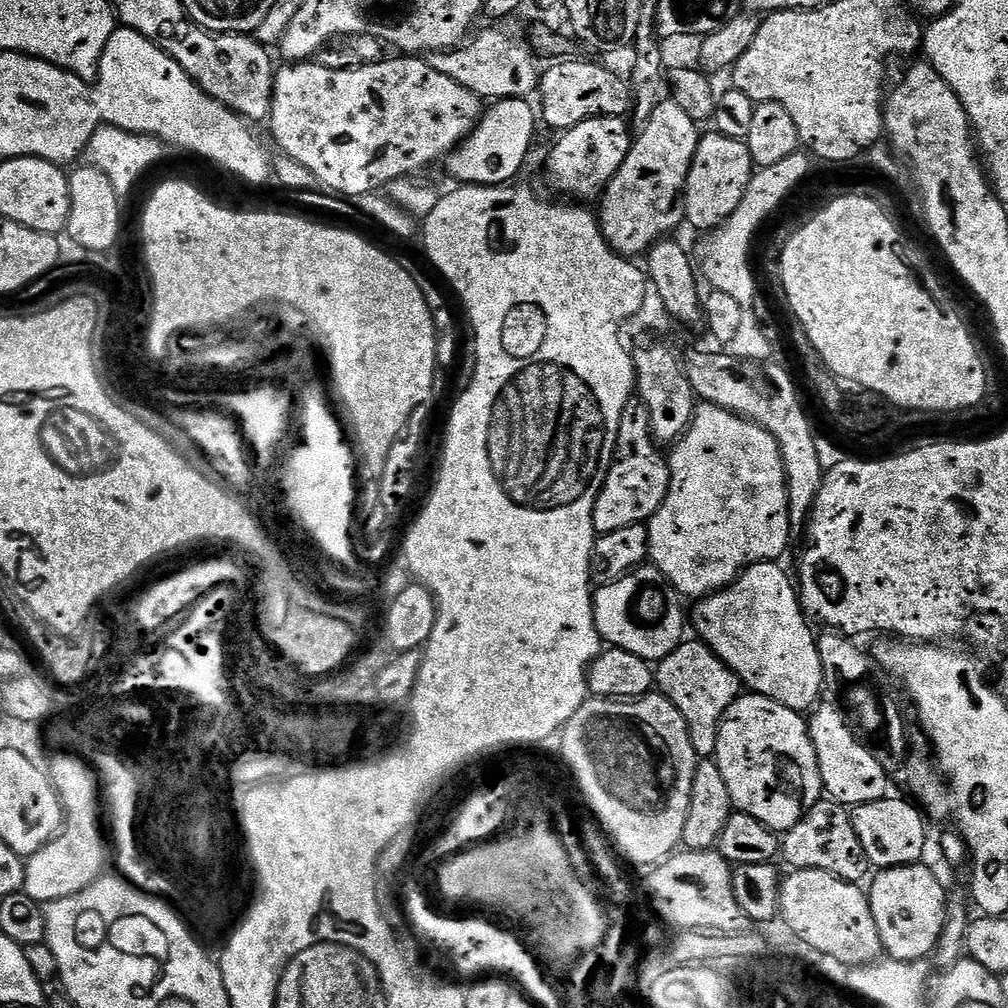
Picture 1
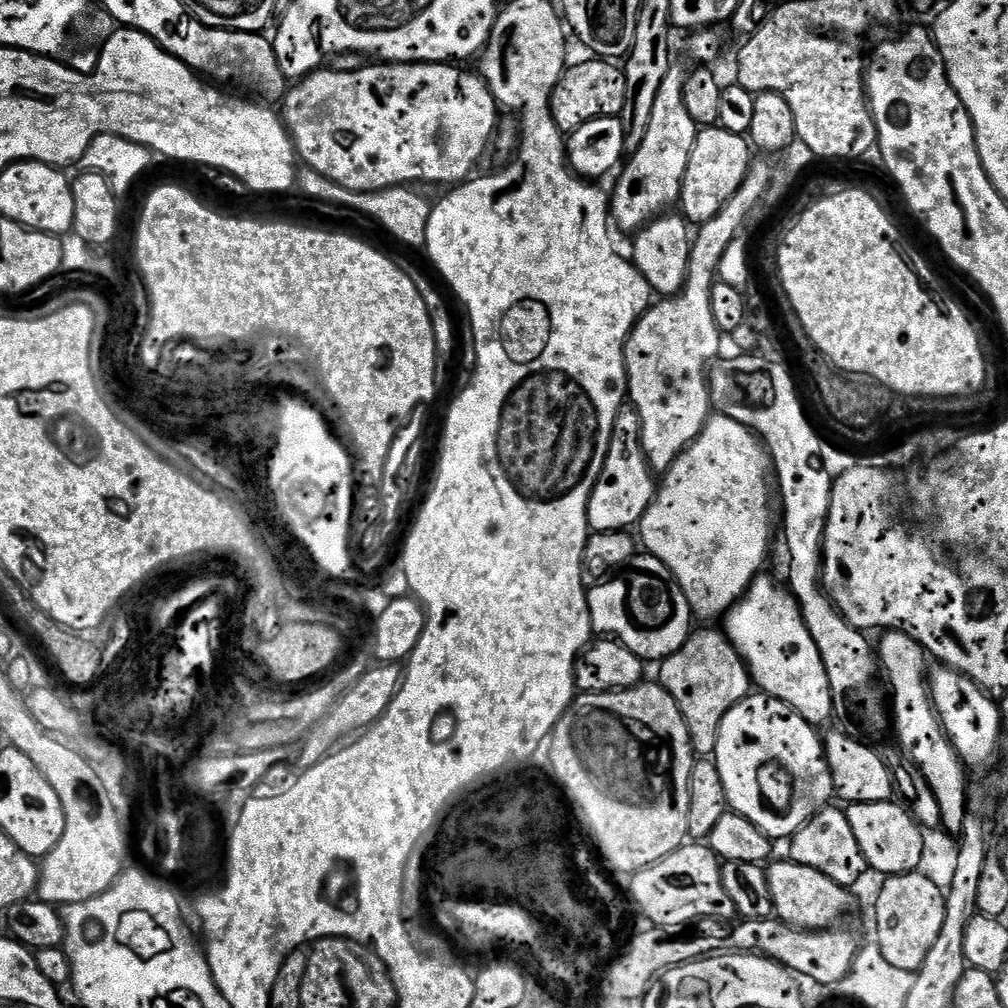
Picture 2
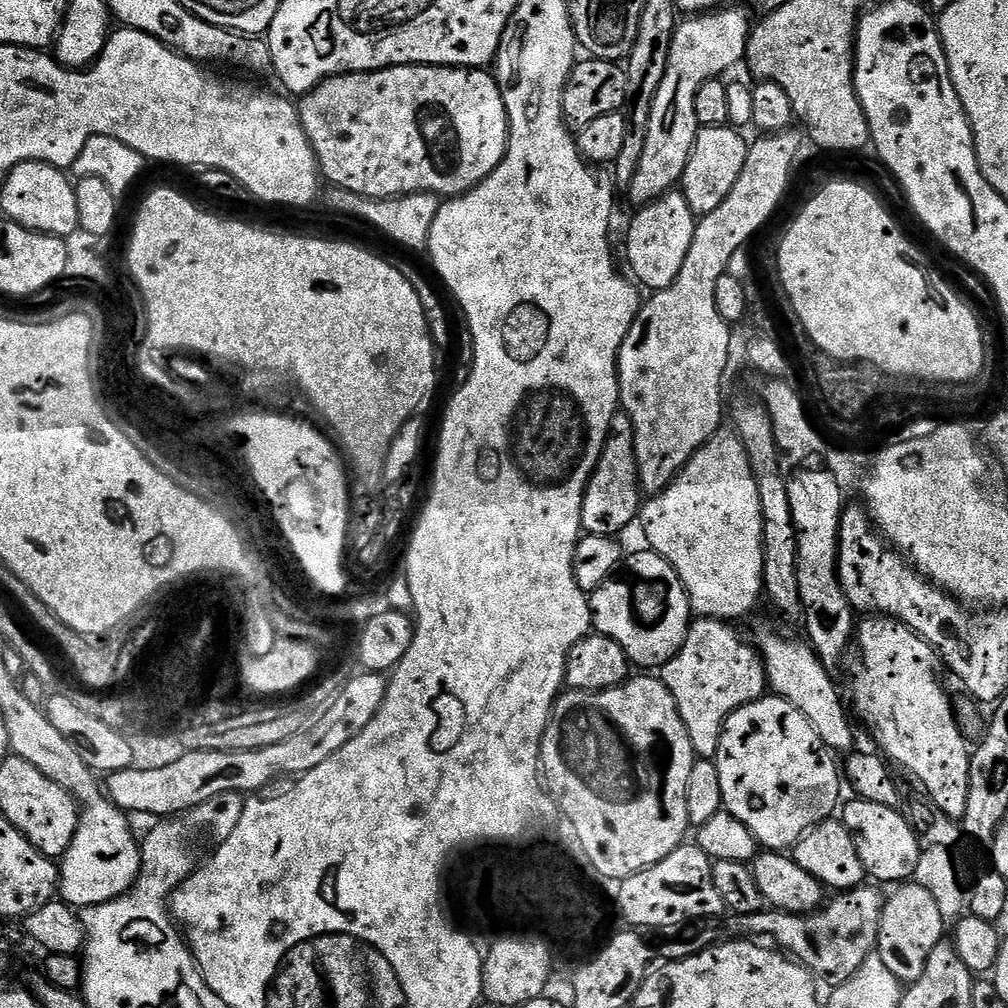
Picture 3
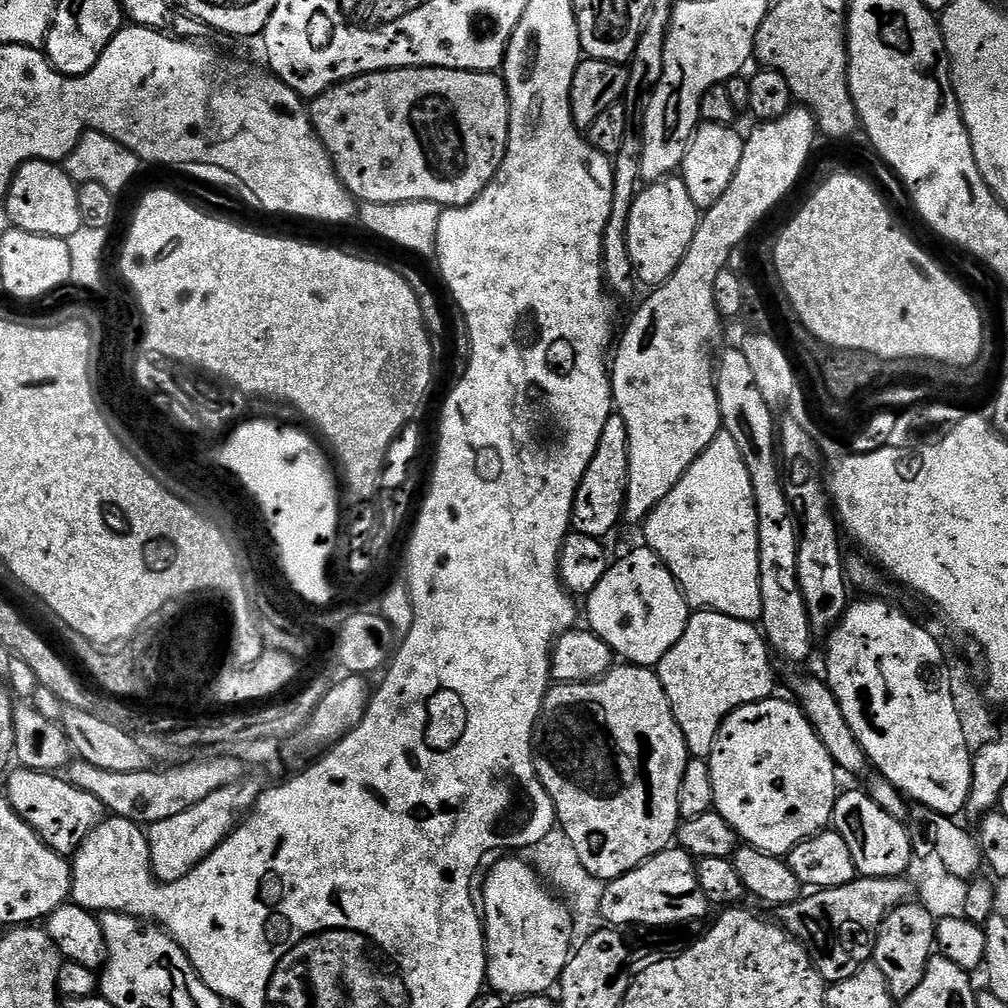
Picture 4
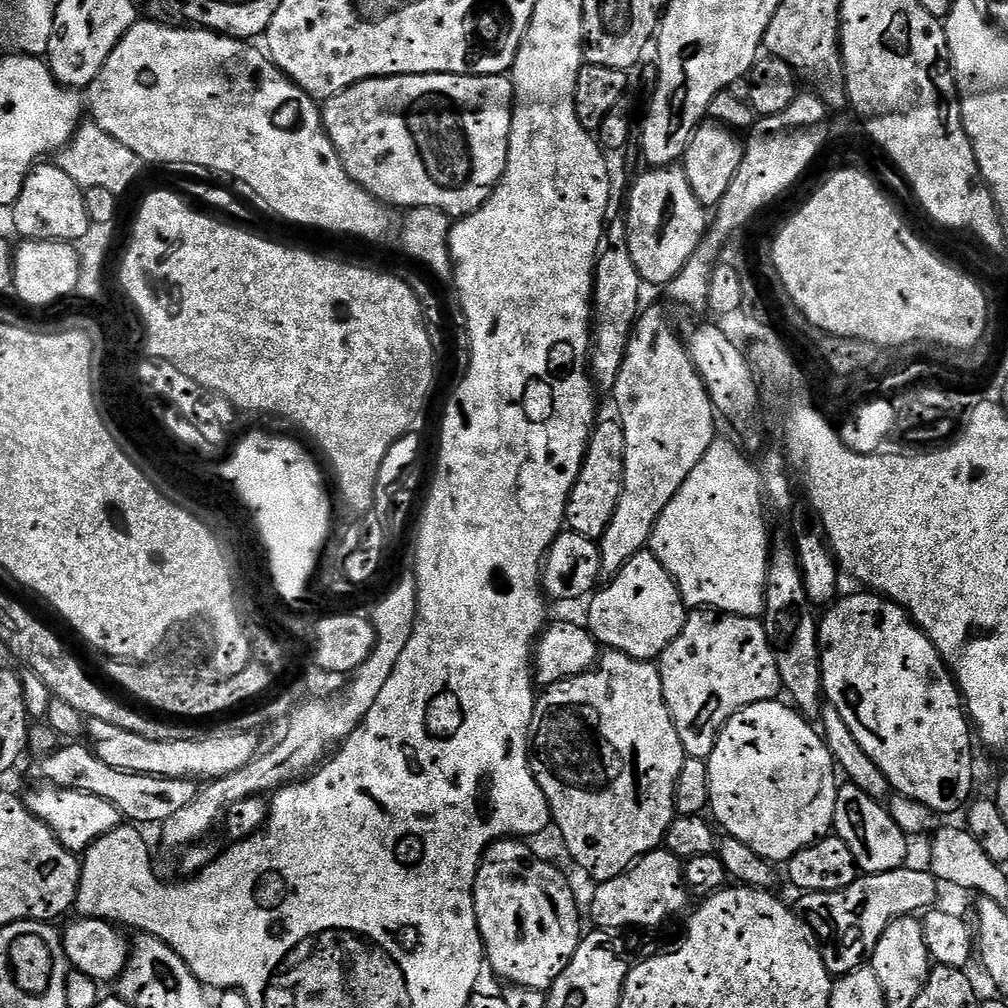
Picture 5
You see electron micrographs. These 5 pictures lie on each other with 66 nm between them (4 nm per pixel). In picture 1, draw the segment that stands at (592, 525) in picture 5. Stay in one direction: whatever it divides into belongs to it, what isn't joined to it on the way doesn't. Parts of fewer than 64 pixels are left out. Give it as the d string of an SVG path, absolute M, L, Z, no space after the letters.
M639 398L626 402L618 422L616 449L606 482L596 499L592 521L597 533L622 530L622 526L644 524L660 509L670 486L670 470L665 453L660 453L658 441L652 436L650 410Z

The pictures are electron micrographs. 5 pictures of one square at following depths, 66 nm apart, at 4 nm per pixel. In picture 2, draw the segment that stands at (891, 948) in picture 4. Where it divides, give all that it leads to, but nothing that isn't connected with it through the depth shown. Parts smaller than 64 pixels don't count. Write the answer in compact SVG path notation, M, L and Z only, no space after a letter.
M919 870L887 877L876 896L876 940L882 958L898 970L910 973L920 971L926 954L930 954L942 921L946 919L945 889L940 888Z

